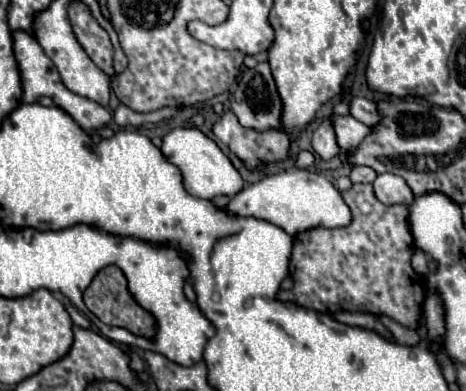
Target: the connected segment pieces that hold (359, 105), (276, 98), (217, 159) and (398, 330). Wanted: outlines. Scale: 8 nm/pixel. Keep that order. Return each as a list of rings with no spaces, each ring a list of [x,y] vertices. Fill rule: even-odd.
[[[352,98],[350,104],[348,104],[348,108],[350,108],[350,114],[356,120],[360,120],[362,124],[366,124],[366,126],[376,126],[378,120],[380,120],[380,116],[376,112],[376,102],[372,102],[372,100]]]
[[[260,62],[256,68],[246,70],[238,82],[236,92],[230,96],[230,110],[236,114],[238,122],[244,128],[252,128],[258,132],[264,130],[282,130],[282,100],[276,90],[276,84],[272,80],[270,68],[266,62]]]
[[[184,126],[184,128],[174,128],[164,136],[162,142],[162,154],[180,168],[182,176],[184,176],[184,188],[188,190],[188,194],[198,196],[198,198],[208,198],[212,200],[214,196],[236,196],[242,186],[244,180],[238,174],[238,170],[232,166],[232,162],[228,160],[228,156],[216,146],[214,140],[210,140],[208,136],[204,136],[198,128],[192,126]]]
[[[378,314],[376,318],[384,324],[384,328],[394,336],[394,340],[396,340],[398,344],[408,344],[408,346],[418,344],[420,338],[418,338],[418,334],[416,334],[414,330],[410,330],[410,328],[398,324],[398,322],[394,322],[392,318],[388,318],[388,316],[384,316],[384,314]]]

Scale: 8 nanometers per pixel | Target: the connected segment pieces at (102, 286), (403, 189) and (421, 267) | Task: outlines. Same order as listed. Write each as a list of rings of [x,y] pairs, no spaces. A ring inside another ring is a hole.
[[[106,266],[106,268],[102,268],[96,274],[96,278],[92,280],[92,284],[84,292],[84,302],[86,302],[88,310],[94,312],[108,326],[122,326],[122,328],[130,330],[132,334],[140,334],[140,336],[152,336],[154,330],[156,330],[154,318],[146,310],[142,310],[134,302],[134,298],[128,294],[126,278],[124,278],[122,270],[116,268],[116,266]]]
[[[380,174],[374,182],[374,196],[384,204],[410,204],[414,194],[408,184],[396,174]]]
[[[416,250],[416,252],[414,252],[414,256],[412,256],[412,268],[414,268],[418,274],[422,274],[422,276],[428,274],[428,258],[426,258],[426,254],[424,254],[422,250]]]

